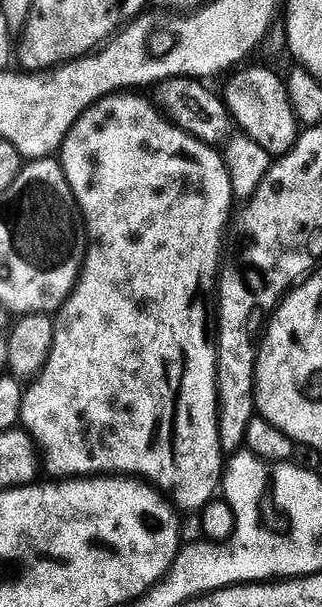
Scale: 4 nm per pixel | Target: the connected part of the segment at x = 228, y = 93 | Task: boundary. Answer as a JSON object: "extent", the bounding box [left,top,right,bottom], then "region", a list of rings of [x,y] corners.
{"extent":[222,66,302,157],"region":[[[245,66],[237,70],[231,76],[233,79],[229,81],[228,88],[222,91],[222,95],[227,102],[228,110],[232,112],[235,126],[239,130],[241,127],[244,130],[241,132],[247,138],[262,145],[262,149],[266,149],[266,153],[270,153],[273,157],[288,155],[290,149],[294,149],[297,139],[300,138],[302,128],[290,105],[290,95],[285,80],[281,76],[279,79],[271,71],[271,66],[260,66],[262,67]]]}

